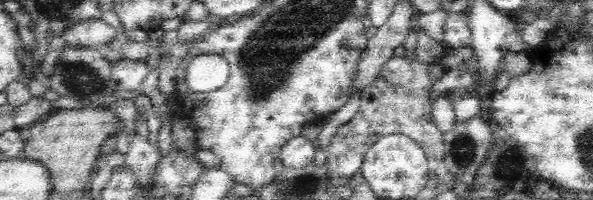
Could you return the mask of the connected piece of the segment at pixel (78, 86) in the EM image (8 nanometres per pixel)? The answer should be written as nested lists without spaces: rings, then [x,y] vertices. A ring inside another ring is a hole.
[[[69,47],[59,55],[55,70],[47,77],[48,87],[60,97],[70,97],[80,102],[98,105],[100,98],[112,96],[114,91],[120,89],[117,83],[112,81],[111,69],[112,63],[106,59],[102,51],[87,47]]]

